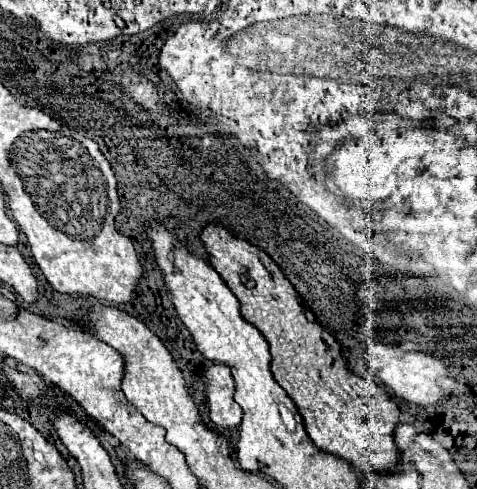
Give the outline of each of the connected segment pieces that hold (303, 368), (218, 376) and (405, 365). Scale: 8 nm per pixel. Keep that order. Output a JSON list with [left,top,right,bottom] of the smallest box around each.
[[200,225,400,471],[206,363,242,427],[364,343,448,405]]

